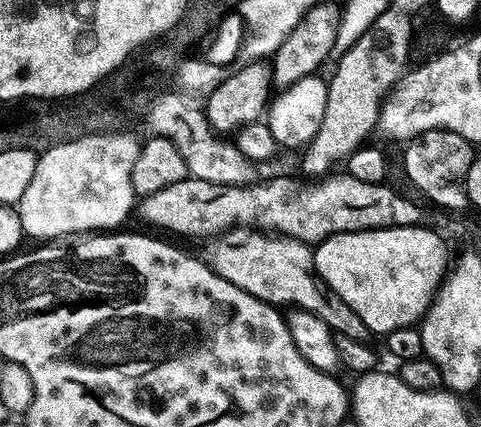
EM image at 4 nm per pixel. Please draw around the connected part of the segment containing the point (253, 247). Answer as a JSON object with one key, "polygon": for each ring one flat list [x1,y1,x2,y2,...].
{"polygon":[[250,233,245,239,231,243,228,237,212,237,202,252,212,272,222,277,238,289,258,297,264,303,271,303,280,309,299,309,309,311,322,321,336,335,345,335,355,339,367,340,370,332,362,317,338,297,338,293,329,291,316,274,314,251,302,240,292,239,288,235,277,233]]}

